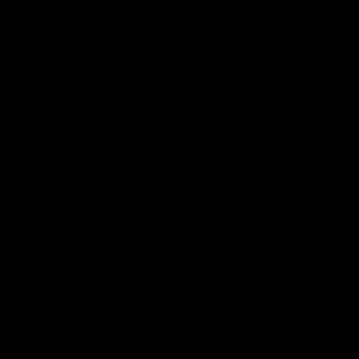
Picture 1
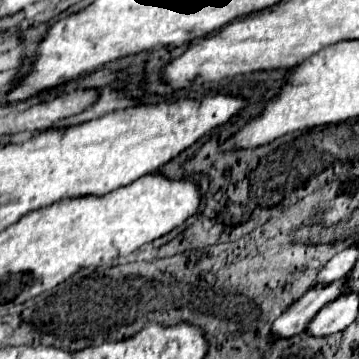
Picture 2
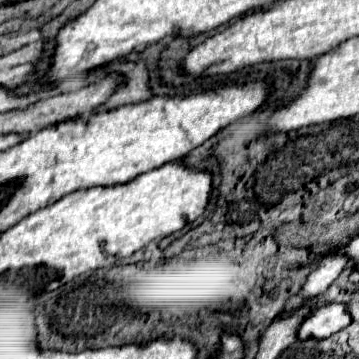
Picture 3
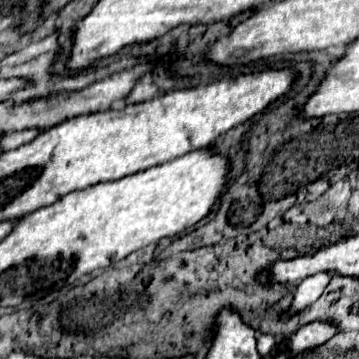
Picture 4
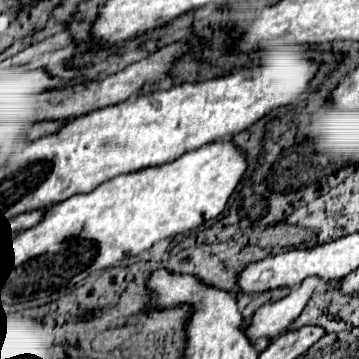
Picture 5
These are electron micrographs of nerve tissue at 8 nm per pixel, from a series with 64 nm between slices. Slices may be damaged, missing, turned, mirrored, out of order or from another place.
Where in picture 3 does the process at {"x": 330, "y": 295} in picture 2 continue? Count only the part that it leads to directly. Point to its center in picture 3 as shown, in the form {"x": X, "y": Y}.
{"x": 283, "y": 331}

